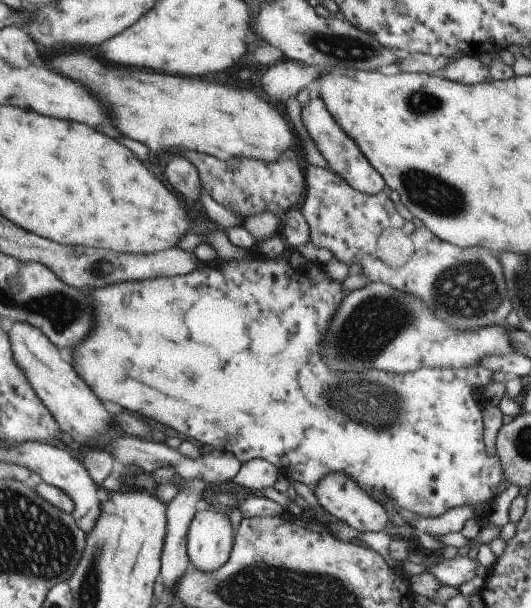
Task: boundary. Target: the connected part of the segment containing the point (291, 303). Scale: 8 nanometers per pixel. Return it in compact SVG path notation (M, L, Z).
M285 246L282 254L278 259L269 259L262 257L257 251L256 248L248 251L248 257L244 257L242 261L224 261L223 259L214 259L208 267L200 267L200 269L196 269L196 271L192 271L190 275L181 275L176 277L167 277L166 279L144 279L144 281L130 281L130 283L118 283L118 285L112 285L112 287L108 287L108 285L104 287L96 287L96 289L88 289L90 291L90 297L94 299L94 305L96 305L96 327L94 327L94 331L90 333L90 337L80 345L78 343L78 347L74 349L74 351L69 352L69 360L77 370L77 374L80 375L80 379L84 381L84 383L88 384L90 387L90 391L94 391L94 395L105 403L106 405L120 405L119 408L124 410L124 407L128 409L128 411L132 411L132 413L142 413L142 415L146 415L146 417L152 417L152 419L156 419L158 423L164 423L164 425L168 425L168 427L174 427L178 433L184 433L184 435L188 435L190 433L190 437L192 439L196 439L196 441L200 441L200 443L206 443L206 445L212 445L212 447L216 450L224 450L230 452L237 456L237 458L243 464L245 461L250 461L250 459L258 457L258 459L266 459L268 463L272 463L274 467L277 467L280 473L287 475L288 479L292 483L304 483L304 485L308 485L310 489L314 489L320 481L324 479L324 475L328 475L330 473L346 473L350 479L354 479L354 483L356 485L360 485L362 489L369 490L378 489L378 491L382 491L382 493L386 493L388 497L392 497L394 501L397 501L402 509L406 509L406 511L410 511L410 513L416 513L416 515L420 515L420 517L438 517L443 513L446 513L449 509L454 509L454 507L466 507L466 505L470 505L472 509L474 509L474 513L476 517L486 517L489 513L490 505L495 500L496 497L496 489L500 487L500 483L504 481L504 469L502 469L502 465L500 465L500 457L498 457L498 452L488 453L486 451L486 445L484 445L484 421L482 421L482 406L487 403L486 399L480 399L480 401L476 401L474 399L474 395L476 393L480 393L480 391L484 391L486 389L486 385L488 383L492 383L492 375L494 375L493 371L490 369L486 369L486 367L482 367L482 365L474 365L474 367L462 367L458 369L434 369L433 367L419 367L418 371L411 371L410 373L397 374L387 371L380 371L370 367L370 371L360 371L360 373L340 373L340 371L332 371L332 369L328 369L328 365L324 363L324 359L322 359L322 339L324 339L324 335L328 333L328 327L330 327L330 323L332 323L332 319L334 319L334 315L336 315L336 311L338 311L338 307L340 307L340 303L342 303L342 299L344 299L344 289L342 289L342 282L334 281L334 279L330 279L324 271L321 270L321 267L317 263L310 263L306 257L302 257L300 255L300 251L296 251L296 248L291 248Z

